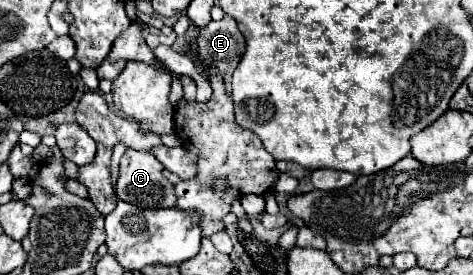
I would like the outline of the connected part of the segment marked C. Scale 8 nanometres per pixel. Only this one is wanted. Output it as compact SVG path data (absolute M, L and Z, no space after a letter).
M128 148L120 160L116 196L140 208L176 206L174 186L162 176L164 166L150 154Z

